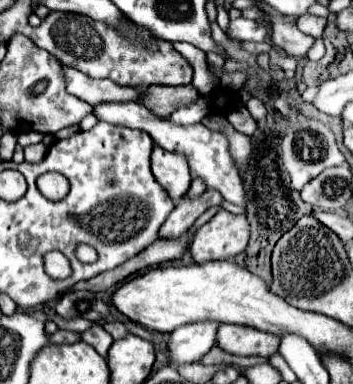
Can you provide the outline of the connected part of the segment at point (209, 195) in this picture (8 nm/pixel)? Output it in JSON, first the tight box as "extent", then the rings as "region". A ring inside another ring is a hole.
{"extent":[159,189,225,239],"region":[[[207,189],[199,199],[183,197],[177,203],[177,207],[171,211],[167,221],[163,223],[163,227],[159,231],[159,239],[179,239],[197,221],[197,217],[201,213],[205,213],[213,205],[221,205],[223,201],[225,199],[221,197],[221,193],[217,193],[213,189]]]}

